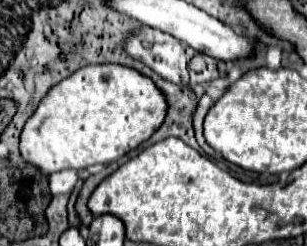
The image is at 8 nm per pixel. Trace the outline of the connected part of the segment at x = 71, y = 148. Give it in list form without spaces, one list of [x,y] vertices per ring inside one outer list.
[[[87,65],[47,91],[23,125],[19,151],[43,175],[111,163],[149,139],[163,123],[167,103],[155,83],[123,65]]]

